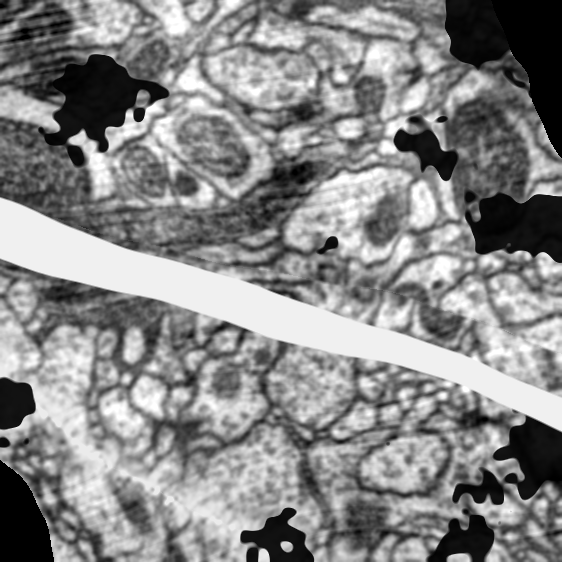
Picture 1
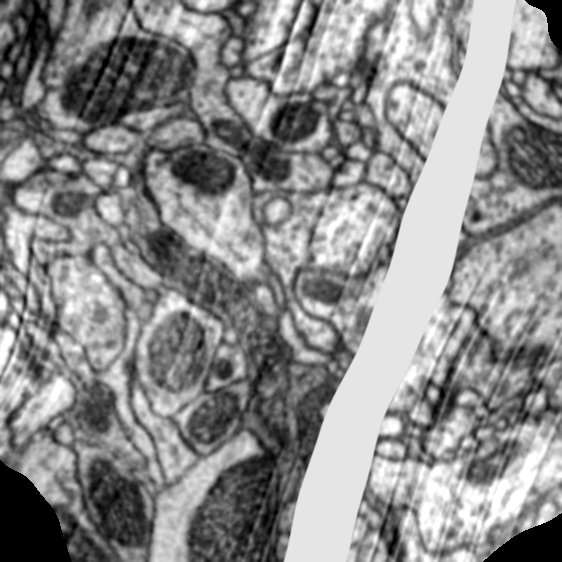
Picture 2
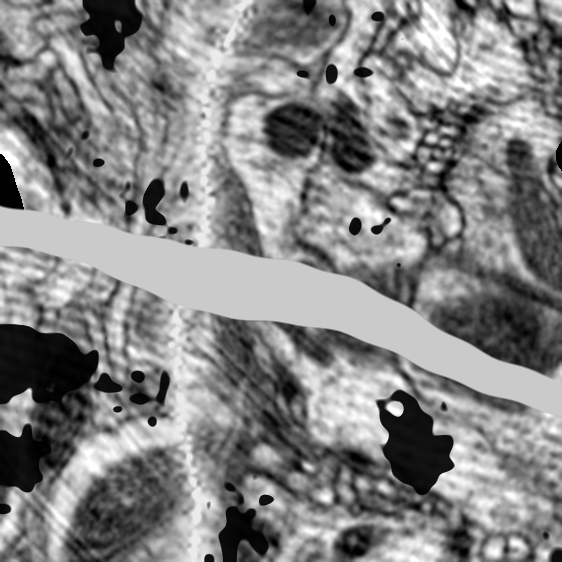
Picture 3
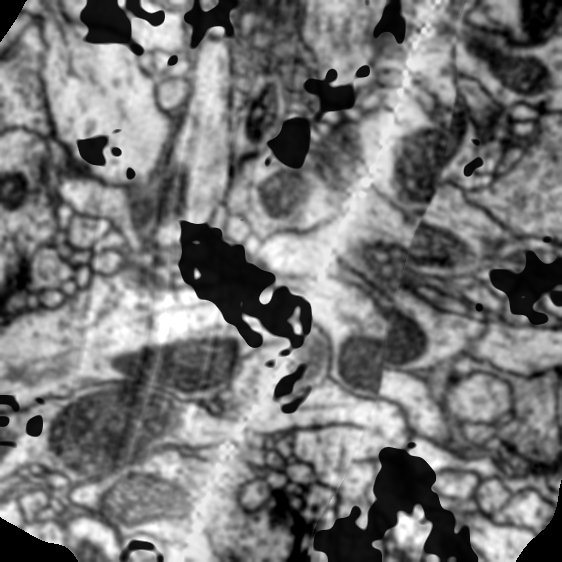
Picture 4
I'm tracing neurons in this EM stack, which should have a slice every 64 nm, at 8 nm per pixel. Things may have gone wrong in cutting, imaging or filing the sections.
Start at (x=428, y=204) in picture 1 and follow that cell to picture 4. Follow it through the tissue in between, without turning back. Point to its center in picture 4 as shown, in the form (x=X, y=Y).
(x=525, y=349)

